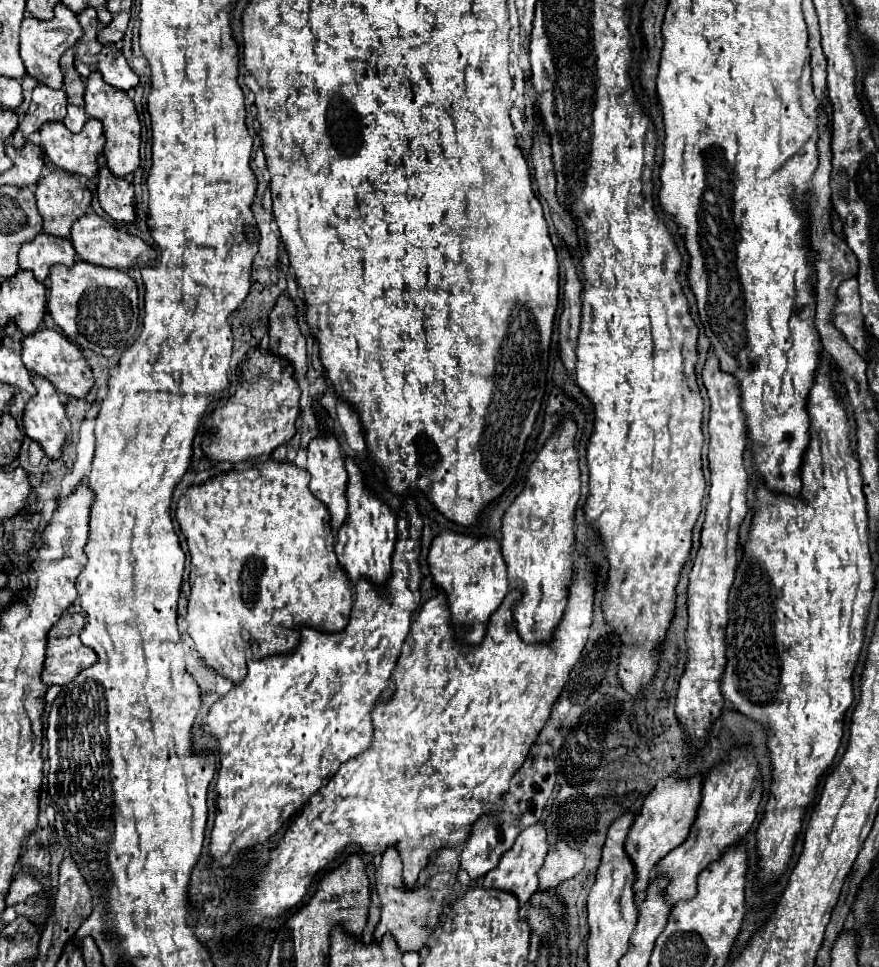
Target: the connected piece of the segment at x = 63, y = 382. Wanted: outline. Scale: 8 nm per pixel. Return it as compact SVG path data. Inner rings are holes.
M38 329L30 335L22 337L22 361L24 367L36 375L46 377L56 391L68 395L68 397L86 397L86 393L90 391L90 387L94 385L94 377L92 371L82 355L82 351L70 343L62 333L54 331L54 329Z

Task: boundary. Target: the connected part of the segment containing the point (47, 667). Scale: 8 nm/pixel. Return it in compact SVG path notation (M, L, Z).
M64 613L60 621L48 633L46 661L42 669L42 681L46 685L70 683L76 673L90 667L96 661L96 653L82 645L80 631L84 627L82 613Z

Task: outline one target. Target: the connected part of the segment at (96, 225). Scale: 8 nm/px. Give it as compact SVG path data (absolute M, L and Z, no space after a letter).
M96 213L82 215L82 219L78 219L78 223L74 223L74 227L70 231L70 239L72 239L72 245L78 253L78 257L82 261L94 263L94 265L104 265L104 267L114 267L114 269L126 271L138 261L138 257L142 257L142 263L156 259L156 251L150 245L146 245L140 237L120 231L118 227L114 227L112 221L98 217Z

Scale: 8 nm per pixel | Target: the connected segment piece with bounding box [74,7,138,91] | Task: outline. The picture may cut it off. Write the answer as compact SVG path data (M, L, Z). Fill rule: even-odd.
M86 7L82 13L78 13L78 21L84 29L84 35L74 45L76 71L84 79L92 71L100 71L106 83L110 83L112 87L118 87L122 91L126 91L130 87L136 87L138 85L138 75L128 67L128 61L124 59L124 55L116 47L106 49L110 45L98 43L98 39L96 39L96 33L98 33L96 11L92 7Z

